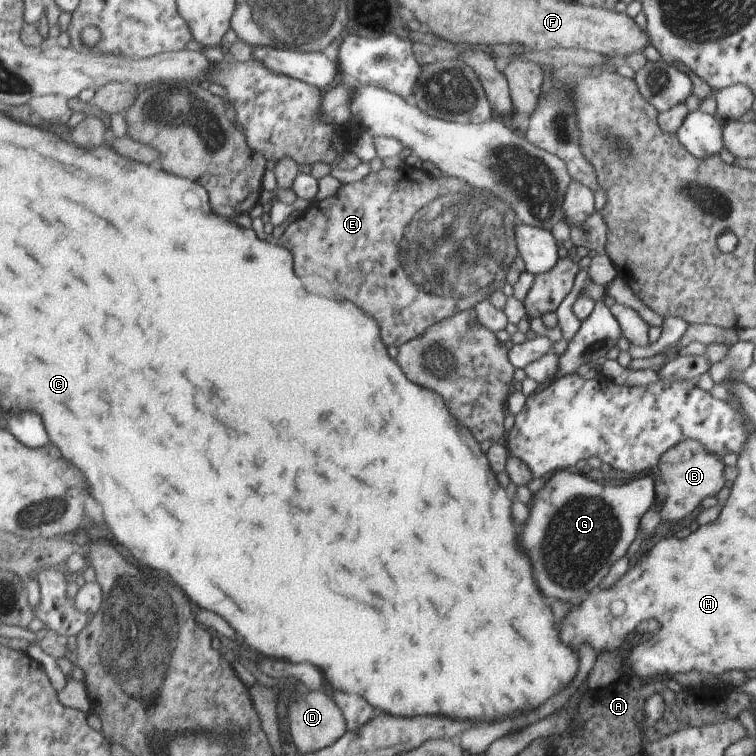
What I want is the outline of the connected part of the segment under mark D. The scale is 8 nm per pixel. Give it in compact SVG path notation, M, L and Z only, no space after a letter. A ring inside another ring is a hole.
M324 689L310 692L308 696L297 697L294 706L287 712L289 734L298 754L313 753L321 750L337 739L340 739L346 731L345 720L335 702Z

